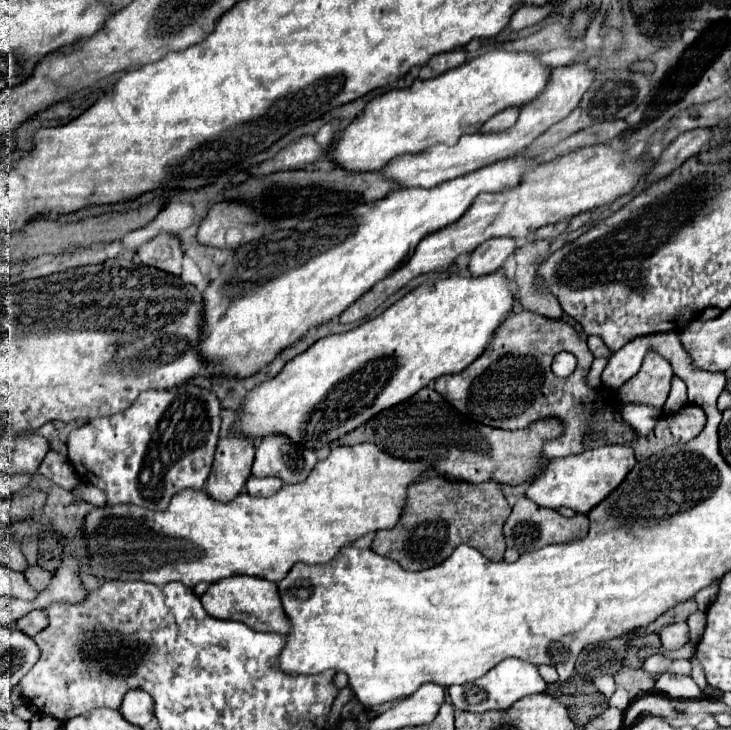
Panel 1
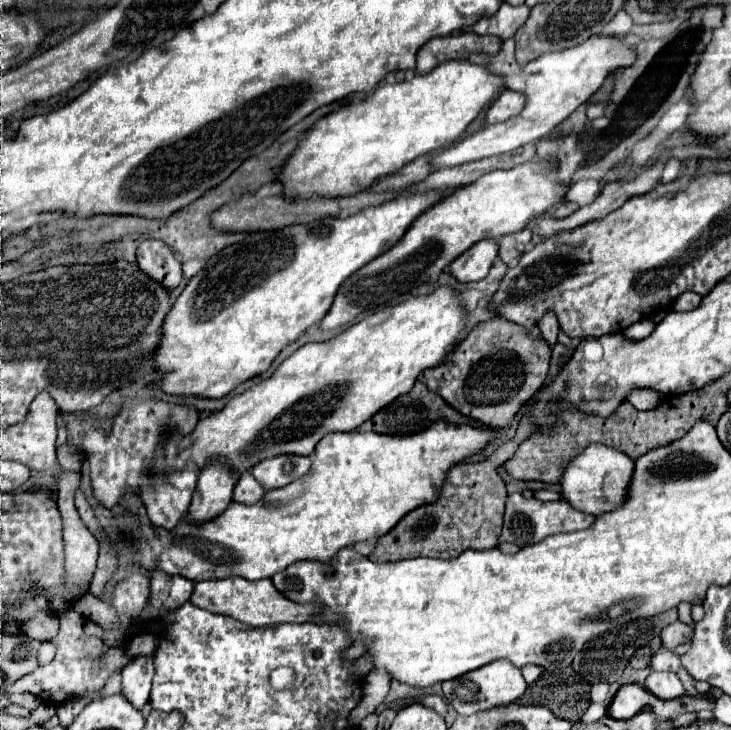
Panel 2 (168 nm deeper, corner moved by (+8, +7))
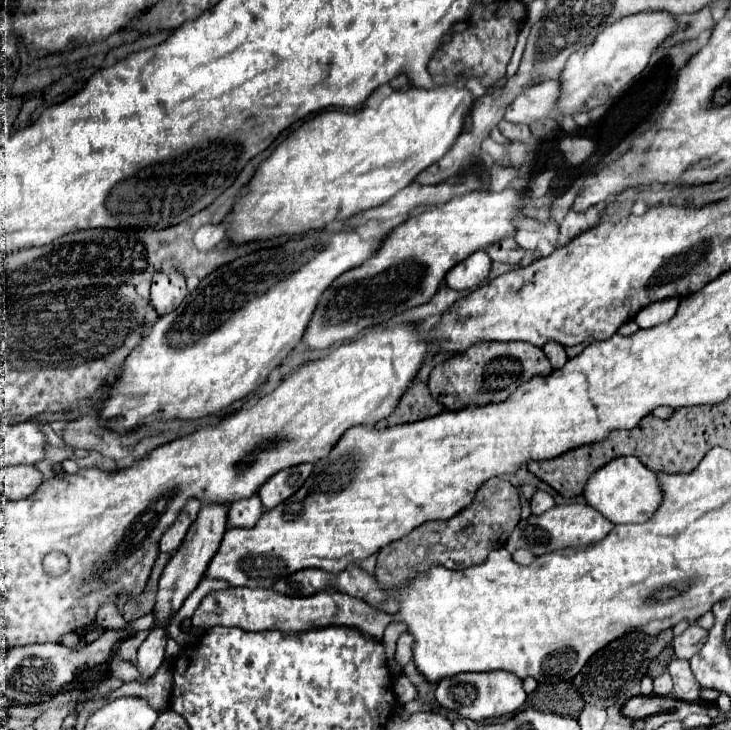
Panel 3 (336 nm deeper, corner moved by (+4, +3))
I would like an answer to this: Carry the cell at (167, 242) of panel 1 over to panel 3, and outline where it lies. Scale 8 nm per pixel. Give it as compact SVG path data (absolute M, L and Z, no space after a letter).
M156 273L152 281L152 305L156 313L168 315L172 313L186 297L186 279L180 273Z

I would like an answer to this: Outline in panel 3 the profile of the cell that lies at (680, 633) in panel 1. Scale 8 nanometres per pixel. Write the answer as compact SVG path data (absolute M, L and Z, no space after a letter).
M696 623L690 625L680 637L674 639L674 653L678 659L692 659L698 651L700 645L704 645L704 641L708 639L708 631L698 627Z

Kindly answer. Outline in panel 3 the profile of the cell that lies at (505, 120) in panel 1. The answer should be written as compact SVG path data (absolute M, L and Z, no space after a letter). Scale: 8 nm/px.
M558 79L538 83L530 89L526 89L520 97L516 97L516 101L506 109L504 119L514 121L514 123L530 125L538 119L556 117L558 125L564 131L572 133L572 131L576 131L576 125L574 125L572 117L562 117L560 113L556 113L558 97L560 97L560 81Z

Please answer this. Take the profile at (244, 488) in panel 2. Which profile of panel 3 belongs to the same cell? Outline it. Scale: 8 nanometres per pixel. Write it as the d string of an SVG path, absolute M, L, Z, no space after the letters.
M258 495L234 501L228 507L228 527L244 527L244 529L252 527L252 525L256 525L256 521L260 519L262 513L264 513L264 507L262 507Z

